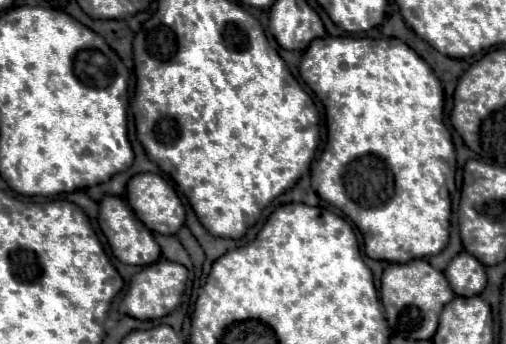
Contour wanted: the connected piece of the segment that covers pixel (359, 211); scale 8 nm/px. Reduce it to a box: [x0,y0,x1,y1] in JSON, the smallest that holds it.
[300,37,460,263]

